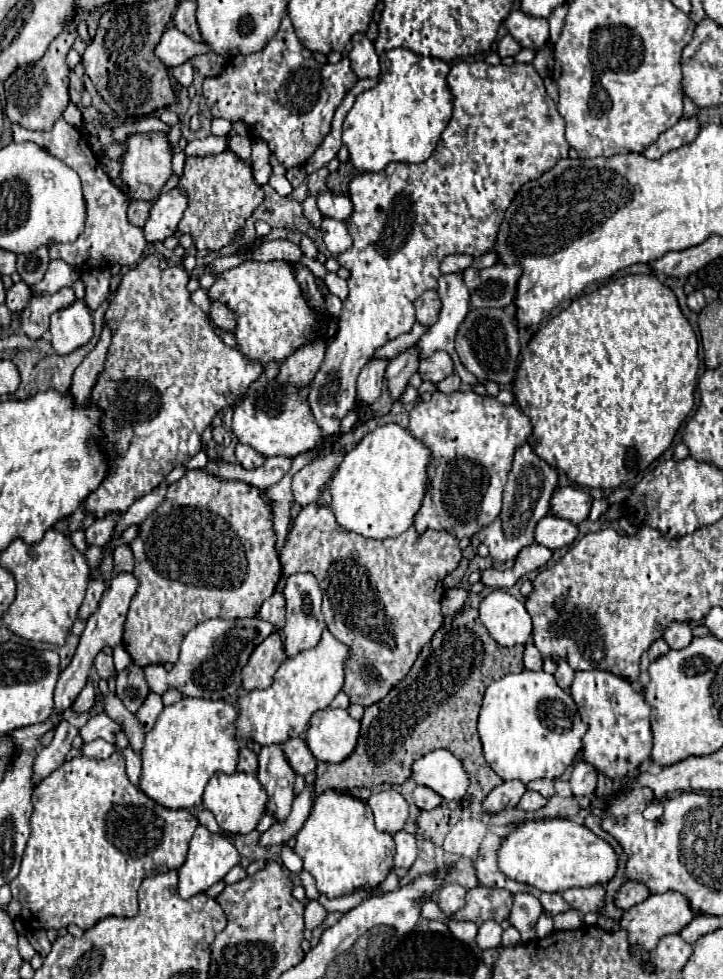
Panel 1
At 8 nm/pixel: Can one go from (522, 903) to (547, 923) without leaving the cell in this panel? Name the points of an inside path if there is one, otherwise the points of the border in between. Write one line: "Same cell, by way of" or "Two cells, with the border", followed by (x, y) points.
Two cells, with the border (537, 939), (535, 926), (537, 925), (539, 918), (544, 913)

